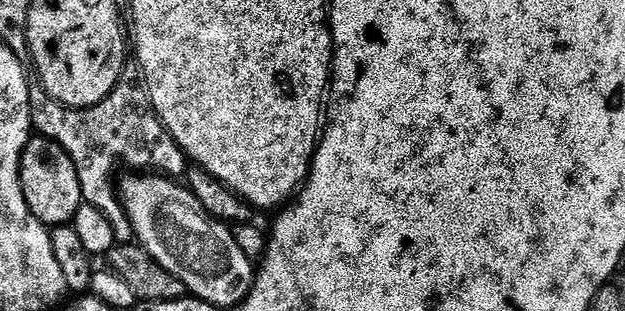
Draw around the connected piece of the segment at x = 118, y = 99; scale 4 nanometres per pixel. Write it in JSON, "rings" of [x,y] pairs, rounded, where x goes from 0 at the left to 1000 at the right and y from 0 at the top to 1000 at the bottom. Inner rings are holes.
{"rings":[[[195,251],[162,331],[139,350],[102,341],[82,318],[69,283],[54,277],[48,286],[48,373],[50,408],[96,466],[115,508],[128,572],[133,646],[165,682],[189,785],[205,785],[216,768],[211,714],[190,646],[184,582],[176,582],[176,540],[187,534],[189,511],[202,502],[214,547],[245,547],[274,572],[299,563],[301,505],[246,363],[226,254]]]}

